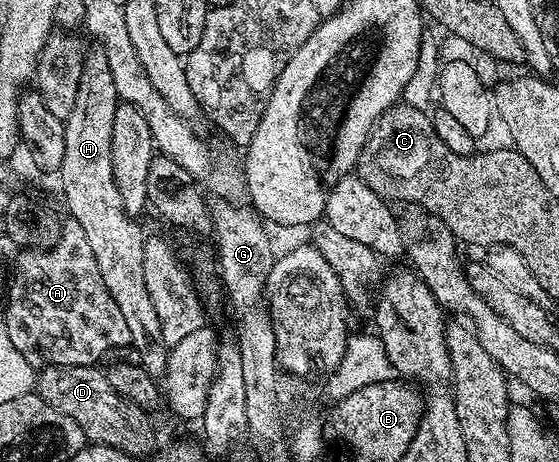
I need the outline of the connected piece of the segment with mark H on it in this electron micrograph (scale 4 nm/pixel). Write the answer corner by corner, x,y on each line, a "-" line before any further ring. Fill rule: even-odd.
97,46
91,47
84,58
84,70
80,70
80,87
76,90
76,106
65,120
64,162
60,169
62,196
66,199
68,216
80,222
92,246
96,266
100,266
100,278
108,286
108,294
116,301
120,314
130,331
129,347
134,348
137,363
149,376
161,377
166,369
168,346
164,334
160,334
160,320
148,298
148,286
144,283
144,246
147,237
142,236
139,221
126,211
126,204
116,190
116,178
112,178
112,122
120,103
116,94
116,81
108,70
108,54

